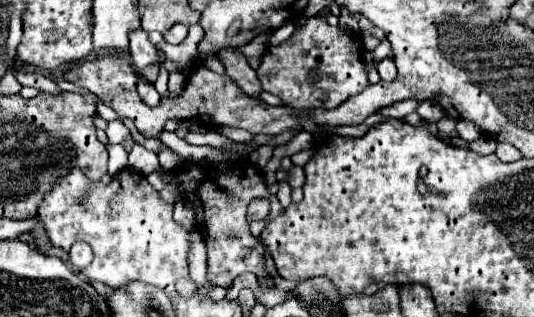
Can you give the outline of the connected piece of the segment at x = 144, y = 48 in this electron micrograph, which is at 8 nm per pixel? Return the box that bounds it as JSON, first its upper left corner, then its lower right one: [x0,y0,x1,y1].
[129,29,157,69]

